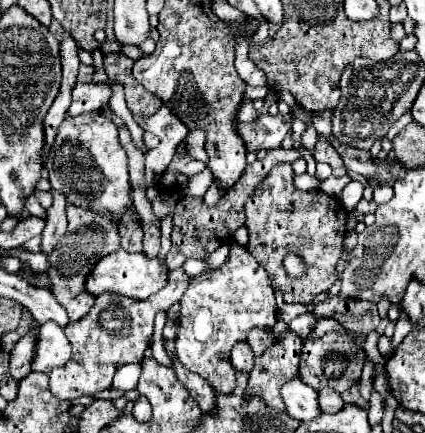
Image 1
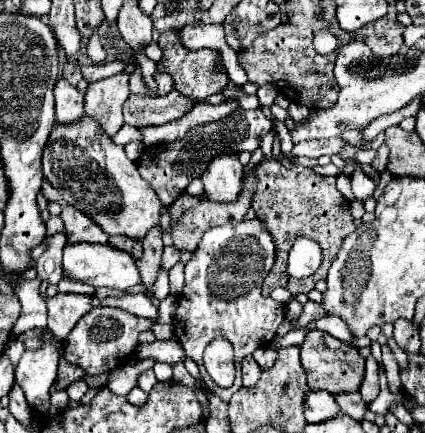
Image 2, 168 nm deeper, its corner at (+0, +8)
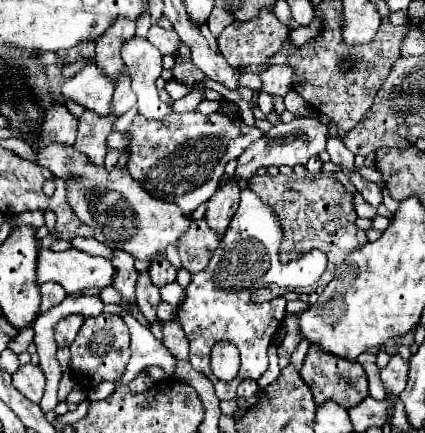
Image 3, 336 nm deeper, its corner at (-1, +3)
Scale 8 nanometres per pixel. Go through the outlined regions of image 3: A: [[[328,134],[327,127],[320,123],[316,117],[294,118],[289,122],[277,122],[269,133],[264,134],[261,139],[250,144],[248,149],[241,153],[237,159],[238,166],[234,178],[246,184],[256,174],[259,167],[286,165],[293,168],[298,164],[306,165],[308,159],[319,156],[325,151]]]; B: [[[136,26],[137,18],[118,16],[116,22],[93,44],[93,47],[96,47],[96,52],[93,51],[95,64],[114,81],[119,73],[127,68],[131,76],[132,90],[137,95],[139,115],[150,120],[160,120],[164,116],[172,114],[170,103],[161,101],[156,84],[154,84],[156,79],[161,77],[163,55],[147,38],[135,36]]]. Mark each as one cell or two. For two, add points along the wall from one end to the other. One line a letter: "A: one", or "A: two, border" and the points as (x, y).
A: one
B: two, border (134, 36), (129, 37), (120, 48), (121, 60), (125, 67)

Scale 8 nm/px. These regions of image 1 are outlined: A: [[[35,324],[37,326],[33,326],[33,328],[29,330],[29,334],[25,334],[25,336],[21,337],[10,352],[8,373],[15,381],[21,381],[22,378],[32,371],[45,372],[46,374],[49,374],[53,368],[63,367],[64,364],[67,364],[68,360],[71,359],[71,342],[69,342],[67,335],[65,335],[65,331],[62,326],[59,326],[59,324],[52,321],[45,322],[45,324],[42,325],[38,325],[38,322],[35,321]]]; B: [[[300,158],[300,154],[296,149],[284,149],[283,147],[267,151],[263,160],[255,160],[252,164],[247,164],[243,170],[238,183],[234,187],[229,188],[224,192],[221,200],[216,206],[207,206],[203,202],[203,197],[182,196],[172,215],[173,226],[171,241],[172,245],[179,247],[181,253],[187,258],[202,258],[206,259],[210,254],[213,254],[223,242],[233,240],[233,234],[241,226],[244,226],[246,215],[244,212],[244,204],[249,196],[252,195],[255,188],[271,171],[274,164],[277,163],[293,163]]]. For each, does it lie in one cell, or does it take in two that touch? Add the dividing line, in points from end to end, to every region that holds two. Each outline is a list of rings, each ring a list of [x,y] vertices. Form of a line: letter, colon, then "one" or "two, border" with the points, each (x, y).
A: two, border (39, 325), (35, 337), (34, 356), (31, 360), (32, 370)
B: one

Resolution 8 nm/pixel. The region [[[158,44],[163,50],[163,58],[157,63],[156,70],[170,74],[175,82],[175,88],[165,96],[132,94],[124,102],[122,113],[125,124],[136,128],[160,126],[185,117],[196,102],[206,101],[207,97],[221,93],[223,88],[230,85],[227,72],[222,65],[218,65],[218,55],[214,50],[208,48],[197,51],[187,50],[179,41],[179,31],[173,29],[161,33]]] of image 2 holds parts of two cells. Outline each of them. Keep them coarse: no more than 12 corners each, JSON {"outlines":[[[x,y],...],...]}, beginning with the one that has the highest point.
{"outlines":[[[178,30],[161,33],[157,71],[196,102],[230,85],[218,55],[191,51]],[[175,89],[165,96],[132,94],[127,125],[160,126],[185,117],[196,100]]]}

